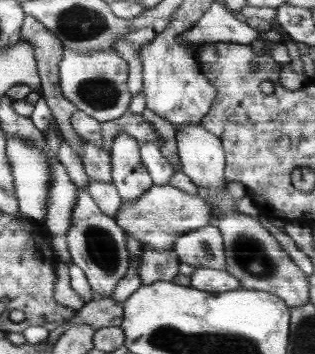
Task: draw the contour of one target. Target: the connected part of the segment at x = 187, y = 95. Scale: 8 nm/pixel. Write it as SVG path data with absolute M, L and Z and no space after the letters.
M172 20L163 32L155 34L148 45L139 49L145 106L167 119L176 130L199 123L216 95L216 88L203 76L189 49L176 43L176 36L190 28L191 23L186 20Z

